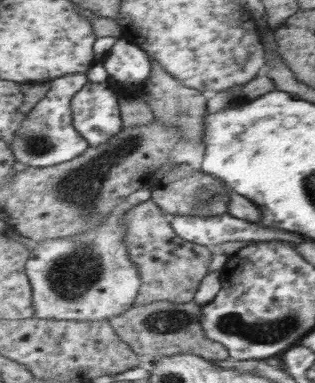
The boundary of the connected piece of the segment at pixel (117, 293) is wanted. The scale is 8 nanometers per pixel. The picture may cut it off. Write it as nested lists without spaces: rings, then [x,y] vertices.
[[[116,208],[102,227],[70,238],[49,239],[38,244],[27,263],[29,283],[33,286],[36,319],[99,321],[130,310],[141,294],[142,273],[132,260],[130,244],[126,243],[126,211]]]

